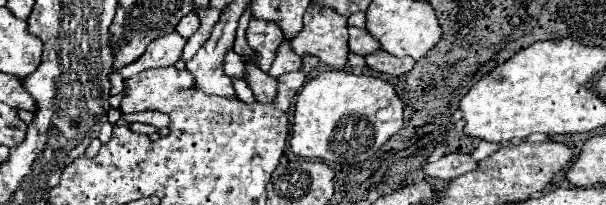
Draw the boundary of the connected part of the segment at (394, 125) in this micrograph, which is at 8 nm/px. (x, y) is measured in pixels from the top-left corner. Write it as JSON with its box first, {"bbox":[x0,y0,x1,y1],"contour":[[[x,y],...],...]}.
{"bbox":[290,69,404,163],"contour":[[[344,69],[324,71],[310,79],[298,93],[290,149],[324,163],[360,163],[372,157],[404,121],[404,103],[394,87],[374,75],[354,75]]]}

